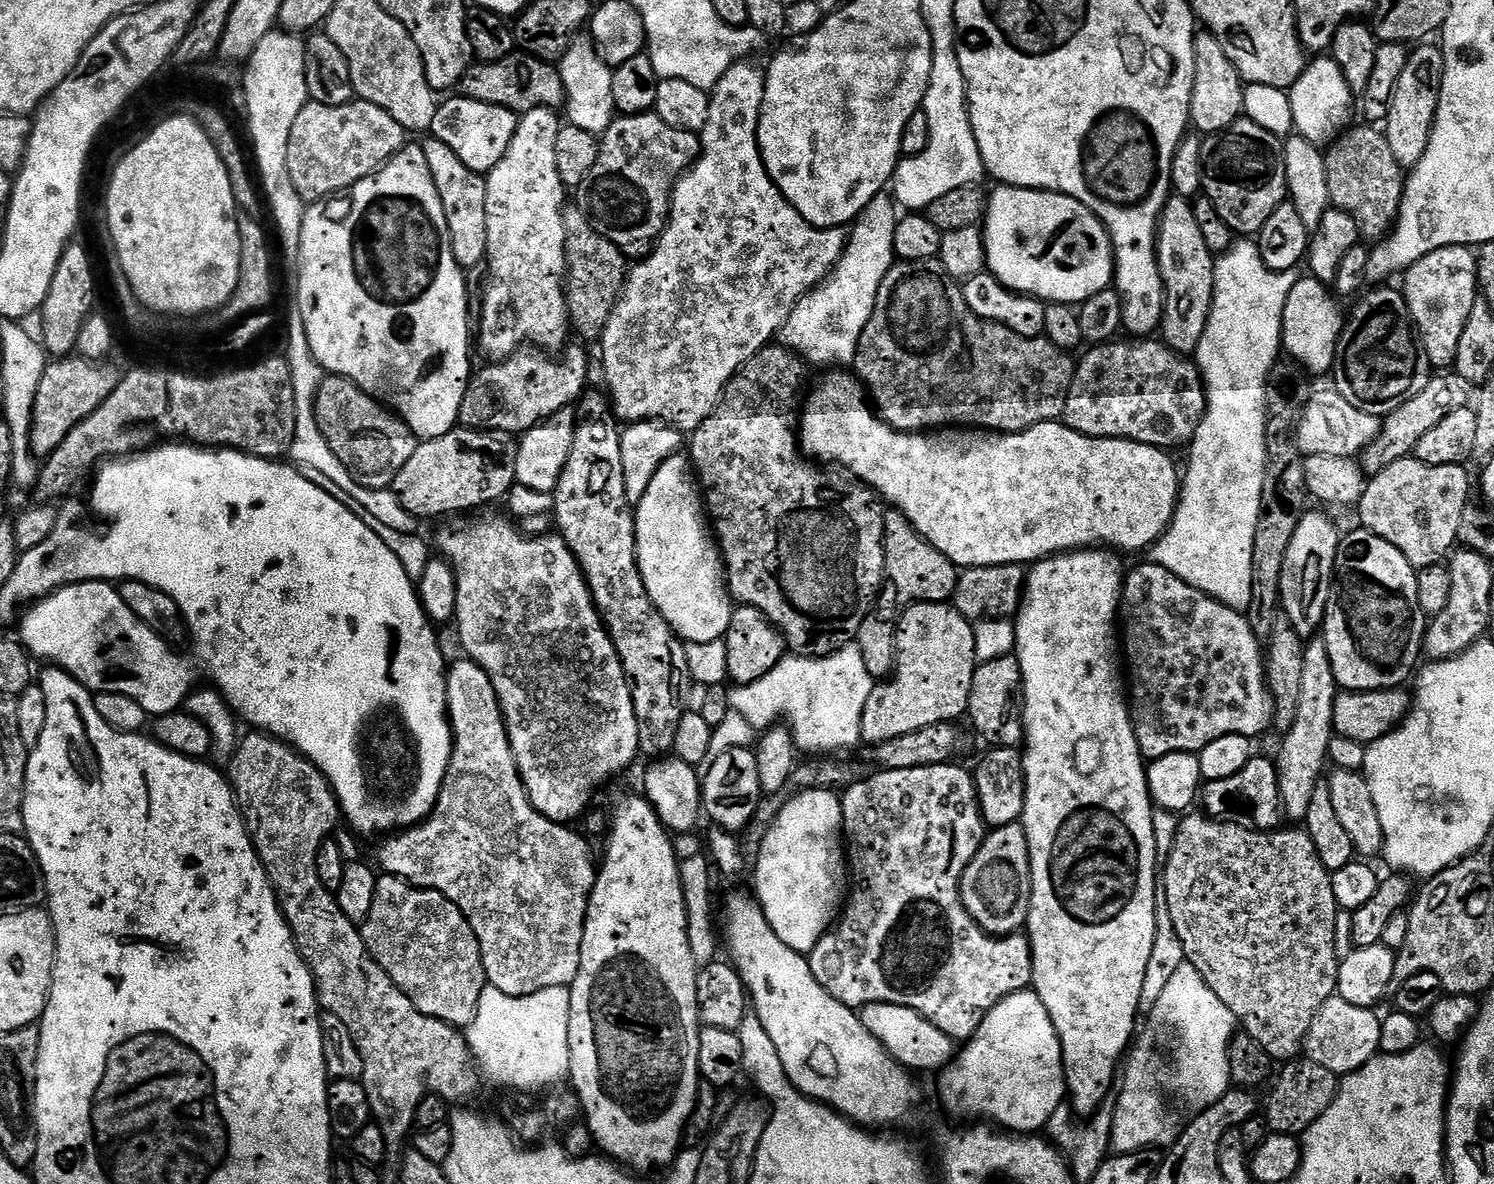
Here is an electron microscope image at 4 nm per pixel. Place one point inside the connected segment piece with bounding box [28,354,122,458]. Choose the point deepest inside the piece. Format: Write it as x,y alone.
71,389

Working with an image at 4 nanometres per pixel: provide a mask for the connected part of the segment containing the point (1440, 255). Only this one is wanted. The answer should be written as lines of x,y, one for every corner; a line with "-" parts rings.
1451,244
1426,254
1426,258
1414,262
1403,273
1404,285
1402,285
1402,291
1404,300
1410,306
1412,321
1416,324
1420,342
1426,350
1433,369
1448,370
1456,363
1458,341
1462,339
1462,330
1466,330
1466,318
1470,318
1470,310
1474,310
1474,302
1478,299
1476,257
1477,253
1471,247

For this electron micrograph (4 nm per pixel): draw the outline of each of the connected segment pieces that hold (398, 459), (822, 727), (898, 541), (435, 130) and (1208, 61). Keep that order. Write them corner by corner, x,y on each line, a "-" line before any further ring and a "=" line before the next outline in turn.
325,375
322,386
318,386
316,421
338,462
367,488
391,489
398,470
406,466
418,443
418,437
399,416
341,376
=
853,642
839,648
832,656
809,658
785,655
778,666
774,666
770,674
758,678
758,682
733,687
729,691
728,701
732,710
742,714
754,729
767,730
783,722
790,729
792,741
801,753
840,754
838,752
843,748
852,748
861,743
862,710
866,710
866,698
870,698
873,687
874,681
870,670
866,670
866,662
862,662
860,647
=
895,510
884,514
884,571
887,583
892,584
901,605
907,606
913,602
921,604
943,604
951,601
956,593
958,579
957,565
946,558
928,540
923,540
918,530
908,519
=
457,95
456,100
448,100
437,107
434,114
434,122
430,129
431,135
435,139
446,142
470,170
481,174
492,171
498,162
506,154
510,142
516,133
518,123
517,113
506,110
502,106
490,106
486,102
471,100
462,95
=
1207,30
1197,31
1194,42
1194,90
1190,102
1191,127
1200,134
1225,132
1228,127
1241,119
1245,87
1245,81
1240,79
1234,62
1226,58
1222,42
1218,42
1218,38
1214,38

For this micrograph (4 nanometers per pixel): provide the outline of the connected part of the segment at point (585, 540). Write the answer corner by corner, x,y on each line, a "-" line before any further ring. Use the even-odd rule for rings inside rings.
585,391
574,405
576,429
570,458
566,458
562,478
558,478
551,497
556,511
554,528
580,563
600,621
622,662
638,718
640,756
663,758
672,752
678,722
686,711
680,701
684,683
690,680
685,641
661,618
644,589
636,561
634,508
628,503
622,478
622,428
605,393
592,391

